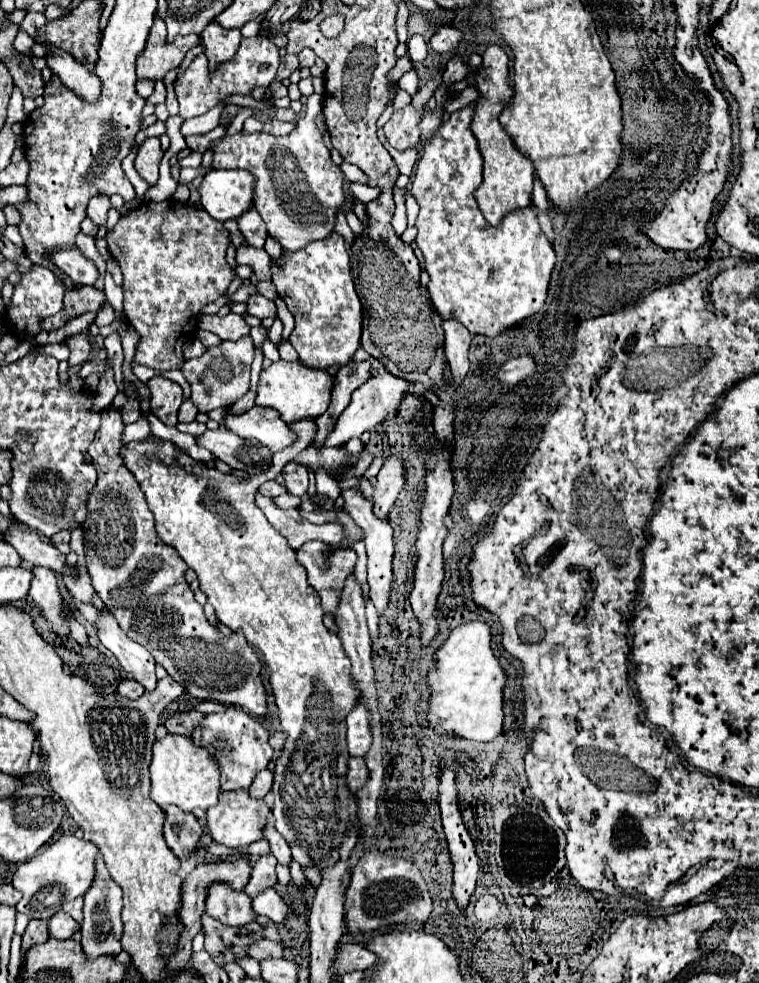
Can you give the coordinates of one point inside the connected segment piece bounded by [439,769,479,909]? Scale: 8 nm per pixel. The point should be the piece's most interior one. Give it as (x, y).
(461, 848)

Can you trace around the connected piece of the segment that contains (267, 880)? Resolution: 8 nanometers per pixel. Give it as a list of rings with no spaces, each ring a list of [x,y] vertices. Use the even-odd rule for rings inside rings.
[[[273,853],[261,855],[255,865],[253,865],[253,875],[247,883],[247,887],[243,891],[247,891],[247,895],[257,895],[257,891],[265,891],[267,887],[273,887],[277,883],[277,873],[275,873],[275,865],[277,859],[273,857]]]

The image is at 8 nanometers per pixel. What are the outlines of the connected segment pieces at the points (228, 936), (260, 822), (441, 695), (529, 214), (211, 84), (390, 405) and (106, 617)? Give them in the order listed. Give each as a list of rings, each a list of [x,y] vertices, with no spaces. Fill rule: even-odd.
[[[201,915],[201,925],[205,933],[205,951],[217,965],[235,963],[239,957],[247,957],[247,947],[261,939],[263,929],[255,921],[241,927],[229,927],[209,915]]]
[[[245,789],[237,791],[223,791],[219,795],[219,803],[211,809],[207,809],[207,829],[213,839],[213,843],[221,843],[229,849],[247,847],[249,843],[263,837],[263,827],[267,823],[269,807],[263,799],[251,799],[251,795]]]
[[[471,621],[459,625],[451,631],[449,639],[435,651],[435,665],[427,673],[429,685],[429,709],[427,709],[427,725],[437,735],[451,735],[467,741],[493,741],[503,729],[503,687],[505,687],[505,671],[491,651],[491,629],[483,621]]]
[[[473,105],[451,113],[445,127],[439,127],[431,135],[431,139],[427,139],[423,147],[423,155],[417,161],[415,177],[411,183],[411,193],[419,203],[419,215],[417,215],[419,233],[415,237],[415,243],[423,251],[425,269],[429,273],[427,289],[439,315],[443,319],[457,319],[473,335],[497,337],[505,329],[517,325],[519,321],[543,309],[551,271],[555,265],[555,251],[549,239],[539,229],[537,215],[531,207],[507,213],[507,217],[503,217],[503,221],[497,227],[489,225],[483,219],[483,213],[479,211],[473,197],[473,191],[481,185],[483,159],[479,155],[475,137],[469,129],[471,109]]]
[[[261,35],[243,39],[239,51],[231,59],[231,63],[225,63],[215,73],[207,71],[207,59],[203,53],[199,53],[199,55],[195,55],[195,59],[187,67],[187,71],[175,83],[179,115],[183,119],[197,117],[197,115],[207,113],[211,107],[215,107],[221,99],[225,99],[229,95],[249,95],[253,87],[269,87],[277,73],[277,67],[279,67],[279,51],[269,39],[265,39]]]
[[[379,373],[379,375],[371,377],[367,383],[363,383],[359,389],[353,391],[351,403],[339,415],[333,431],[327,435],[325,447],[343,447],[343,445],[347,445],[349,439],[359,437],[363,431],[371,431],[379,421],[383,421],[383,417],[387,413],[397,409],[397,405],[403,399],[403,393],[407,393],[411,387],[413,387],[413,383],[407,383],[407,381],[403,381],[391,373]]]
[[[97,593],[91,599],[91,605],[99,611],[95,629],[101,645],[109,649],[121,667],[133,675],[137,683],[141,683],[147,691],[155,689],[157,677],[155,677],[155,661],[153,657],[135,641],[131,641],[127,635],[123,635],[121,627],[117,625],[111,611],[105,607],[105,603],[97,597]]]

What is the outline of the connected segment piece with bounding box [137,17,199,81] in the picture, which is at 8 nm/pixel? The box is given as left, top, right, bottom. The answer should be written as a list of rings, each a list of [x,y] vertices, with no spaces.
[[[155,17],[145,49],[137,57],[137,77],[153,79],[153,81],[163,79],[163,75],[171,71],[171,67],[181,65],[185,53],[191,47],[195,47],[197,41],[199,37],[189,35],[189,37],[177,37],[173,39],[173,43],[169,43],[165,23],[159,17]]]

